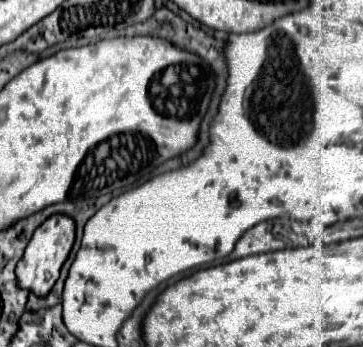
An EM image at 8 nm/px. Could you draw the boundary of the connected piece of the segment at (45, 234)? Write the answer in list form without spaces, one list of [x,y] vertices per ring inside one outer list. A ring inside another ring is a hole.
[[[67,214],[49,216],[35,230],[33,238],[29,240],[29,244],[25,248],[25,256],[23,256],[21,264],[17,264],[17,278],[19,278],[21,288],[27,288],[27,290],[35,292],[37,296],[45,296],[53,288],[53,284],[57,282],[59,270],[71,252],[73,240],[75,240],[75,220]]]

